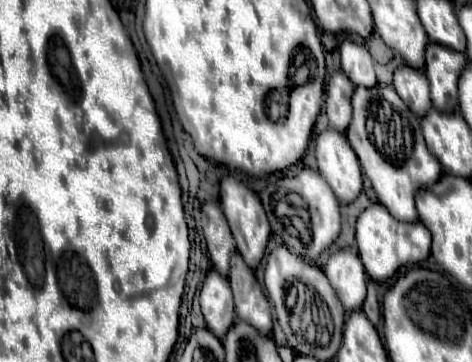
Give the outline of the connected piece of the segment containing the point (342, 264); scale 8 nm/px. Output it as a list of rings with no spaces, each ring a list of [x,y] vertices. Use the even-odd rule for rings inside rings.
[[[351,249],[335,251],[327,259],[323,271],[329,277],[337,297],[345,305],[345,311],[361,309],[367,295],[367,273],[363,269],[359,253]]]

